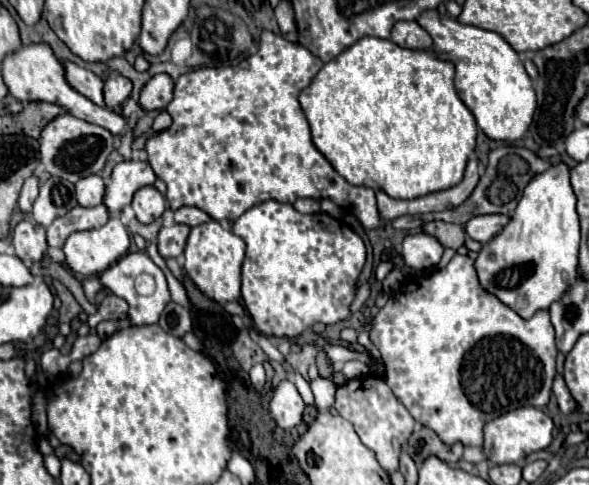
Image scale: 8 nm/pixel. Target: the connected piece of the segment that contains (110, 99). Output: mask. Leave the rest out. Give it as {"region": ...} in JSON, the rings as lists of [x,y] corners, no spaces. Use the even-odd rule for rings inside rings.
{"region":[[[109,77],[105,81],[105,87],[103,87],[103,97],[105,97],[105,105],[109,109],[115,109],[119,107],[127,97],[131,95],[131,81],[127,77]]]}

